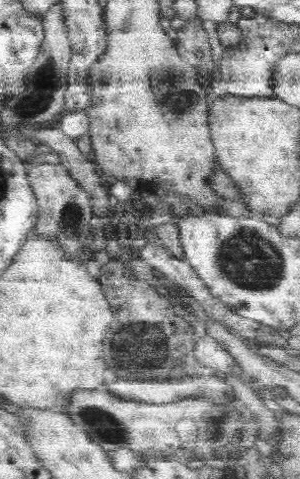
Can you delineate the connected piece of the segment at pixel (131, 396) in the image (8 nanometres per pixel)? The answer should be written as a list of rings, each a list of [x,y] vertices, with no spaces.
[[[205,373],[201,377],[177,376],[175,379],[125,380],[117,378],[107,384],[107,392],[119,396],[119,399],[153,404],[165,404],[171,400],[181,400],[183,396],[197,394],[206,390],[208,394],[225,394],[230,385]]]

